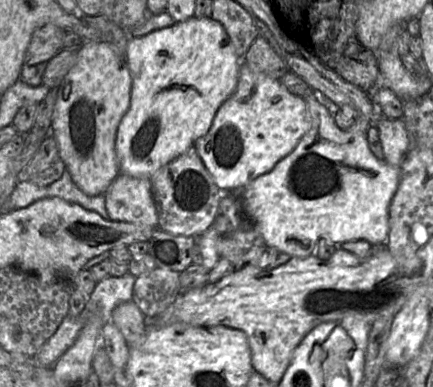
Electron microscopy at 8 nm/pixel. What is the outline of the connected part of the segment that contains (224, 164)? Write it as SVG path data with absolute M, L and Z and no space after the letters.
M240 58L238 83L233 94L219 107L208 132L194 146L221 191L239 191L255 178L271 171L296 147L310 128L310 117L304 98L291 93L279 79L256 72Z

